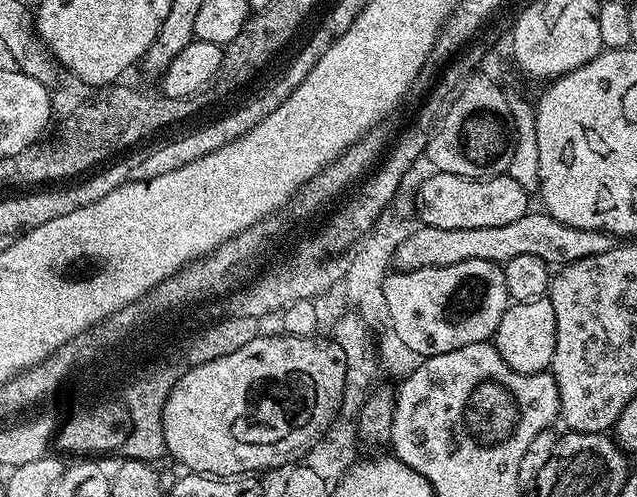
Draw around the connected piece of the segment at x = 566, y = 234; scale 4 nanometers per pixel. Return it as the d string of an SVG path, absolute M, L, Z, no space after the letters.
M529 211L513 223L501 227L469 227L445 229L420 224L397 247L393 256L396 270L424 269L425 267L449 267L453 263L465 263L465 259L485 259L502 263L516 255L537 255L548 267L562 267L577 259L589 259L589 255L605 255L605 251L621 244L620 238L611 233L590 233L577 227L569 227L553 219L546 211Z

